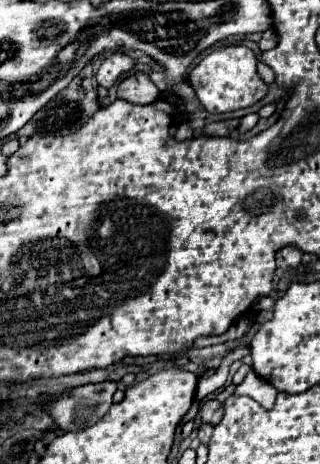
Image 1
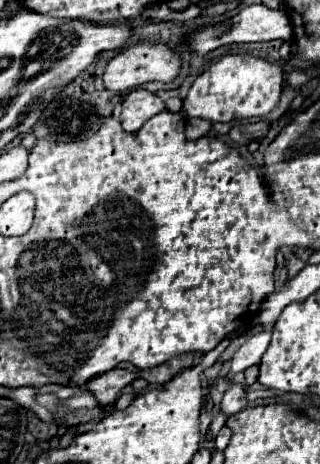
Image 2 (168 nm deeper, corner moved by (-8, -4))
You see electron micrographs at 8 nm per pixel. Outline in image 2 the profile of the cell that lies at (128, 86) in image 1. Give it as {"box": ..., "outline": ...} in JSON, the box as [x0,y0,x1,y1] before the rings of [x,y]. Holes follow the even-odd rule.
{"box":[120,88,166,132],"outline":[[[136,88],[122,100],[120,122],[122,122],[124,130],[136,132],[146,120],[150,120],[164,108],[166,108],[166,104],[162,102],[162,98],[158,98],[156,94],[144,90],[144,88]]]}

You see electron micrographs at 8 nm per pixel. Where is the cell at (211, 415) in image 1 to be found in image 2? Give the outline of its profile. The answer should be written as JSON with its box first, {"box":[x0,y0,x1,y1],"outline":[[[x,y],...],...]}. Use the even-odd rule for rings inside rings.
{"box":[220,384,246,416],"outline":[[[232,384],[220,404],[220,412],[226,416],[232,416],[236,412],[240,412],[246,406],[246,390],[240,384]]]}

